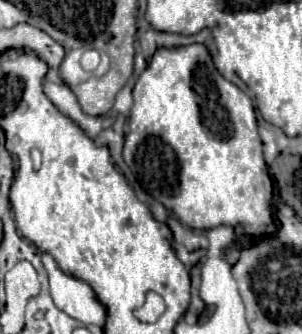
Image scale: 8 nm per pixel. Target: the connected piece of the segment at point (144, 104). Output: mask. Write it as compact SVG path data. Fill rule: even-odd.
M205 44L157 48L149 66L135 82L133 100L123 158L145 192L171 210L181 224L195 230L207 230L219 224L235 228L241 224L247 234L257 236L263 226L273 222L269 208L273 182L265 172L267 166L261 154L253 102L243 90L219 74Z

